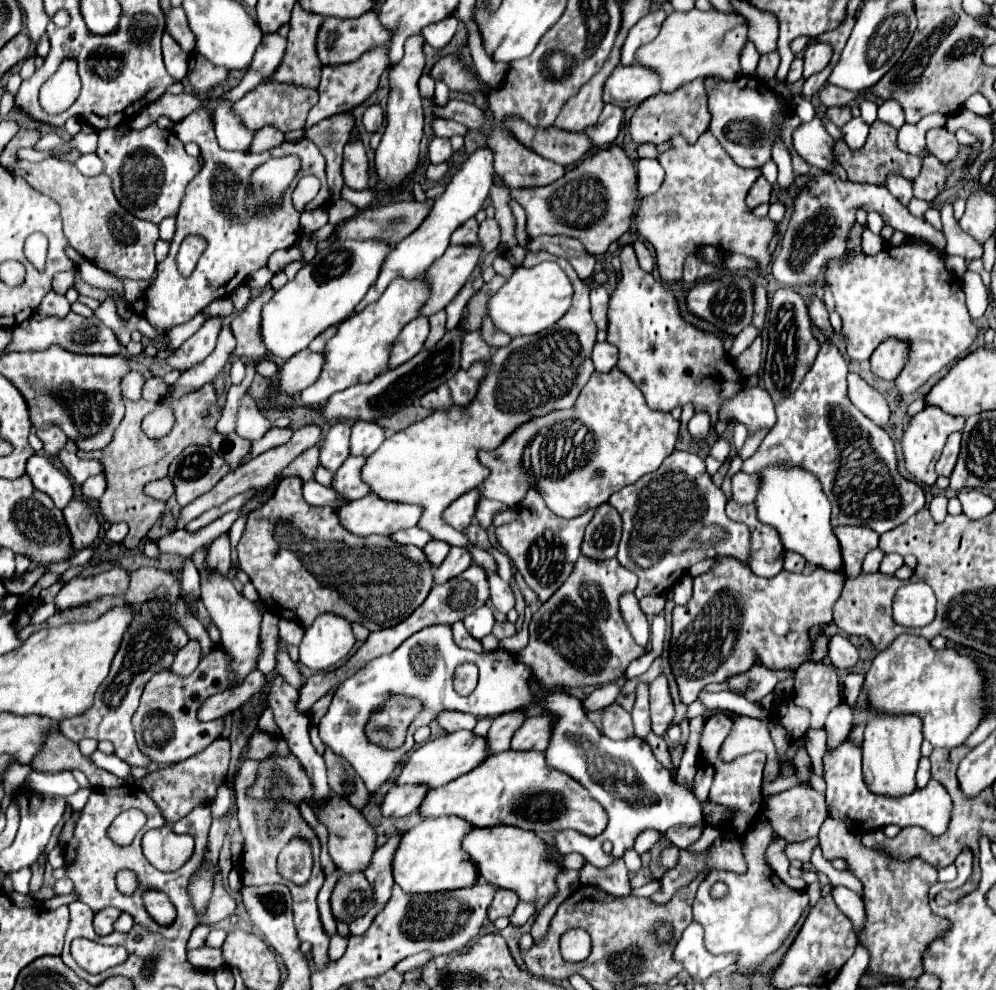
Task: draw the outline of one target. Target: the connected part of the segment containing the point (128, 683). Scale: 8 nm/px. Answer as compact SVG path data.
M144 602L138 608L138 614L132 618L128 630L124 632L120 650L114 656L112 668L108 678L100 684L94 706L78 718L64 720L60 724L60 730L66 738L72 742L80 742L82 738L94 738L94 740L110 740L114 744L114 754L124 760L130 766L148 766L148 758L138 750L138 744L134 740L134 728L132 728L132 716L138 708L140 694L144 690L144 684L160 670L168 668L174 660L174 654L186 646L188 634L182 628L178 620L170 616L168 604L160 602Z

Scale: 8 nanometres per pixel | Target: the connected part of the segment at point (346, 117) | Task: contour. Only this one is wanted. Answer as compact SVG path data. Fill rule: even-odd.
M336 114L304 130L304 138L314 142L320 148L322 156L326 158L327 184L332 196L340 196L340 190L344 186L344 178L340 172L342 150L348 142L352 128L354 118L350 114Z

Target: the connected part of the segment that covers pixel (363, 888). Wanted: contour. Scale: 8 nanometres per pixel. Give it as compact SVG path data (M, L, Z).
M364 872L342 874L332 890L330 906L336 922L350 924L352 920L364 916L364 912L372 906L372 886L368 884Z

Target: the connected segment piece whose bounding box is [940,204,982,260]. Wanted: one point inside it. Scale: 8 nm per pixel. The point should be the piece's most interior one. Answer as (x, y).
(959, 243)

